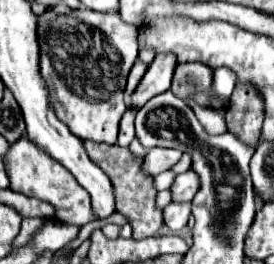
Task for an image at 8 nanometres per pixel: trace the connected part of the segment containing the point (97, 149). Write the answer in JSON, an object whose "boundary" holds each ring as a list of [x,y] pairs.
{"boundary":[[[86,141],[84,145],[88,151],[88,157],[110,177],[112,187],[114,187],[116,211],[124,213],[130,219],[132,237],[134,239],[152,237],[162,225],[162,211],[156,209],[156,205],[154,205],[156,189],[152,185],[152,177],[146,177],[142,173],[142,157],[134,159],[128,149],[118,147],[118,145],[106,145],[106,143],[94,143],[94,141]]]}

